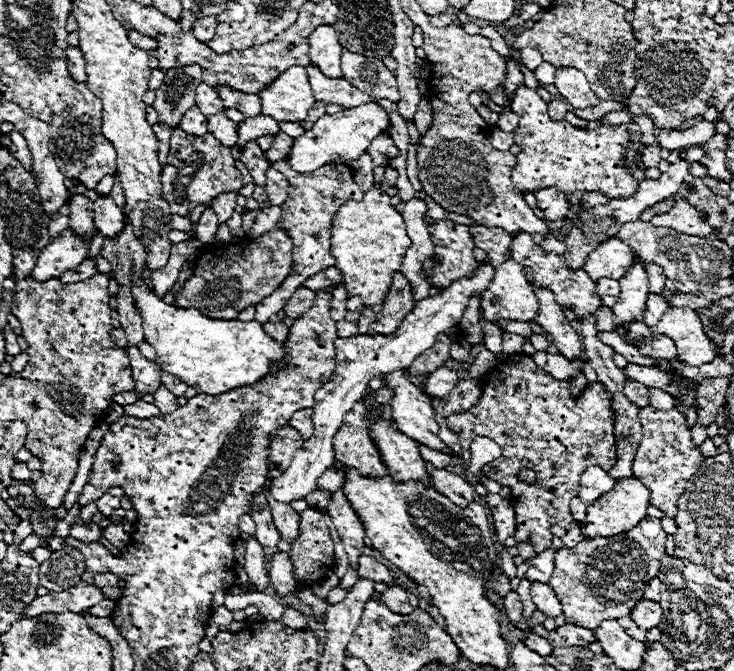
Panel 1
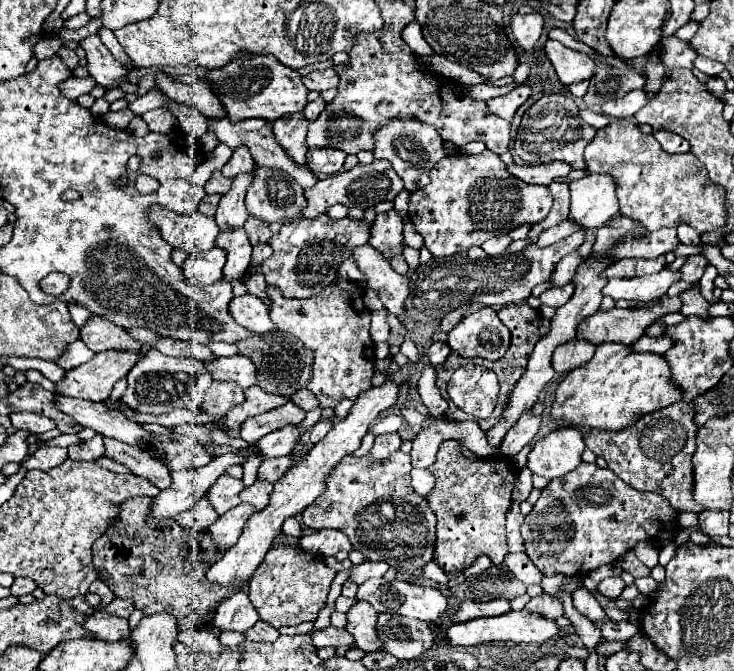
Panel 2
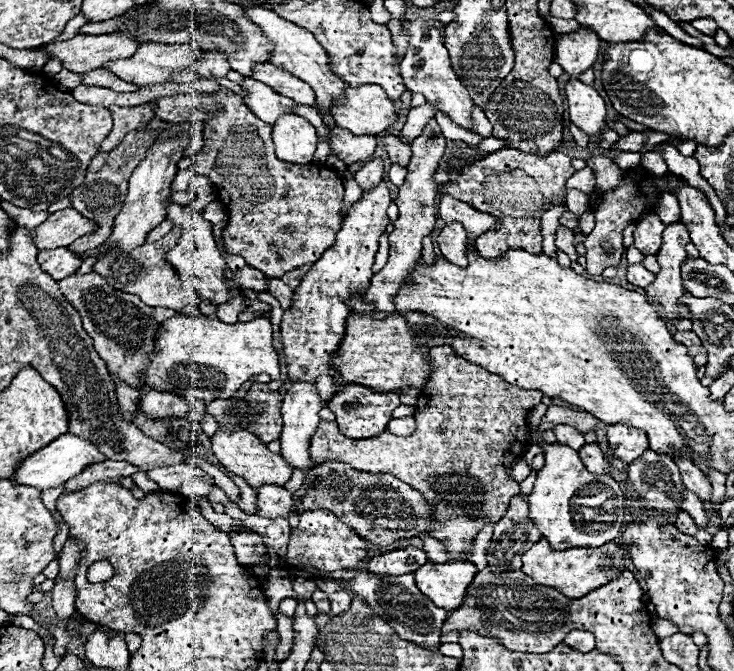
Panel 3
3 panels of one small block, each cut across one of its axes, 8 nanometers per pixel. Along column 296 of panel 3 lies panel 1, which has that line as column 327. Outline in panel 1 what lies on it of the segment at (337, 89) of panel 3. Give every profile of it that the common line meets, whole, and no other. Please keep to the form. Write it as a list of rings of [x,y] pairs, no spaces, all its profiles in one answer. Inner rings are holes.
[[[318,26],[310,34],[310,60],[320,72],[328,78],[342,78],[340,68],[342,46],[338,42],[338,34],[332,26]]]

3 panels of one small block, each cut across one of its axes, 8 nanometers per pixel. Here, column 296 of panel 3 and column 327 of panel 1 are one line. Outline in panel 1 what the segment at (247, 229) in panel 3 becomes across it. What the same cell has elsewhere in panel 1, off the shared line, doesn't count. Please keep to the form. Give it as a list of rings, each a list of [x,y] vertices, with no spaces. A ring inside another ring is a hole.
[[[284,160],[274,162],[272,168],[282,172],[290,182],[290,194],[288,194],[288,200],[282,204],[284,214],[278,226],[282,230],[288,230],[288,236],[292,236],[294,248],[292,248],[292,270],[288,278],[280,284],[280,288],[276,288],[268,298],[264,298],[256,306],[254,320],[260,324],[266,324],[272,314],[278,314],[284,308],[284,302],[288,302],[288,298],[294,294],[298,286],[304,284],[306,278],[336,264],[336,260],[330,254],[334,214],[346,200],[360,200],[364,196],[364,192],[358,188],[358,184],[352,178],[352,170],[344,164],[328,164],[328,166],[322,166],[320,170],[314,170],[312,174],[296,174],[294,170],[288,170]]]

